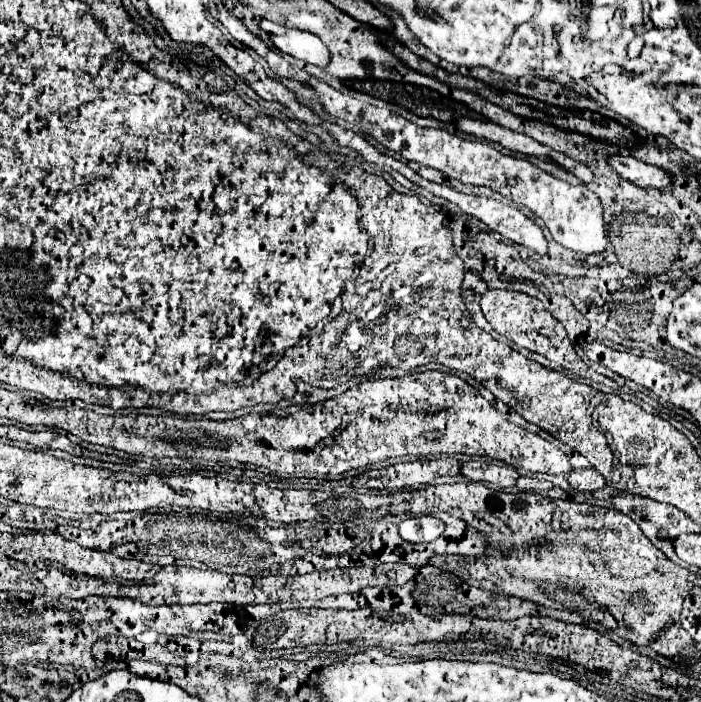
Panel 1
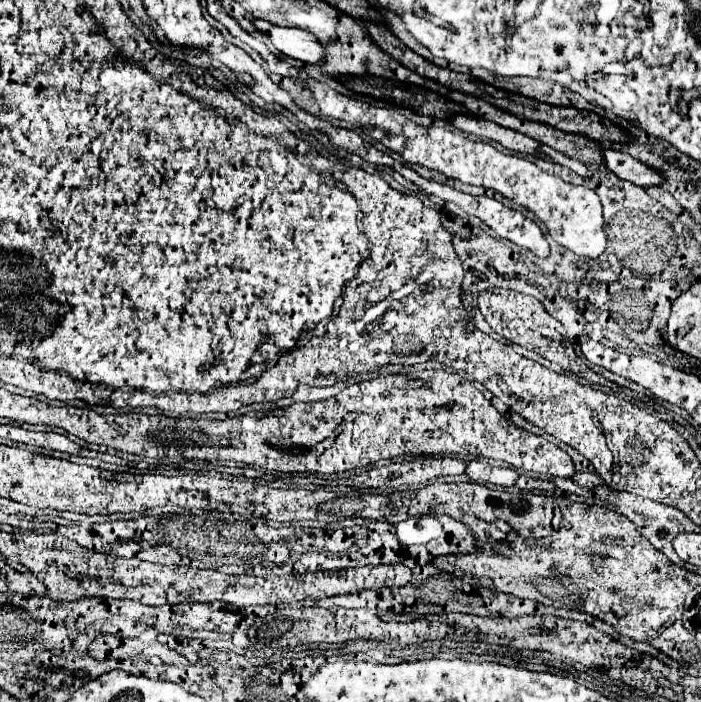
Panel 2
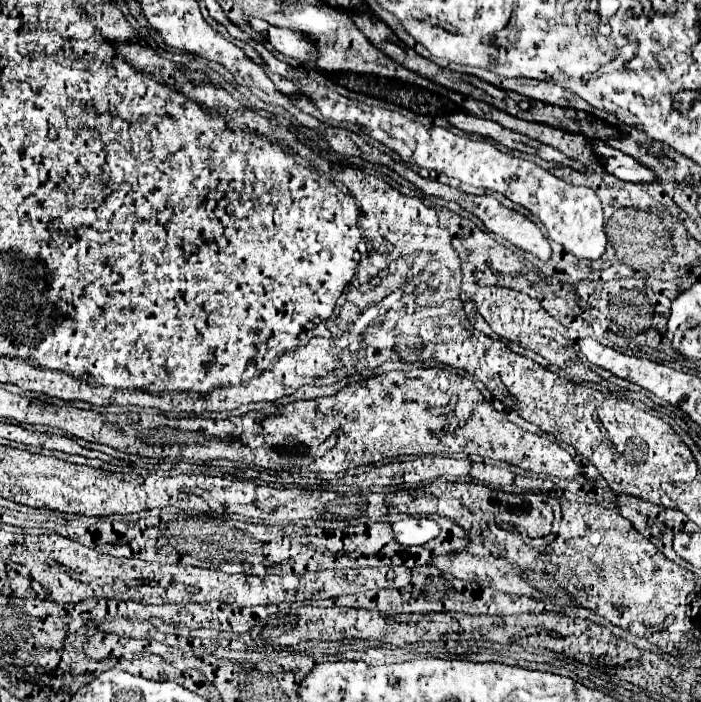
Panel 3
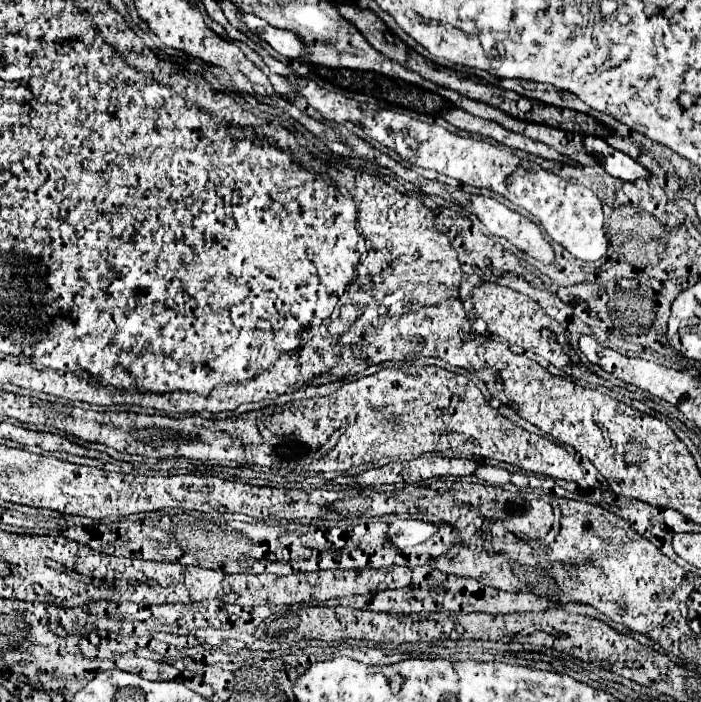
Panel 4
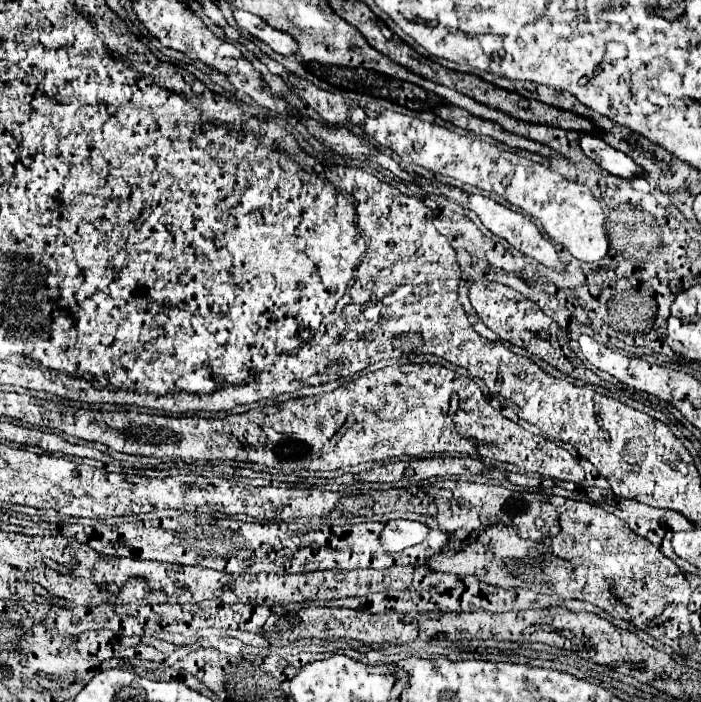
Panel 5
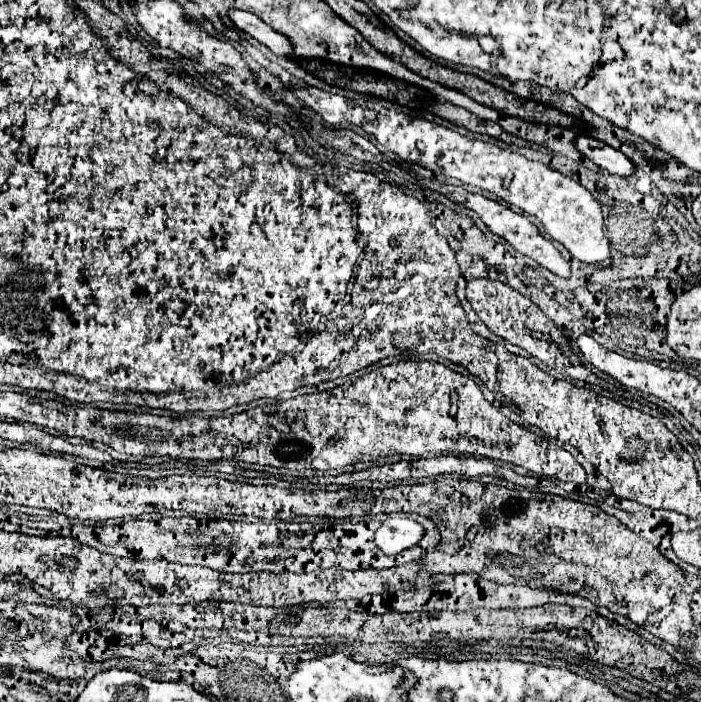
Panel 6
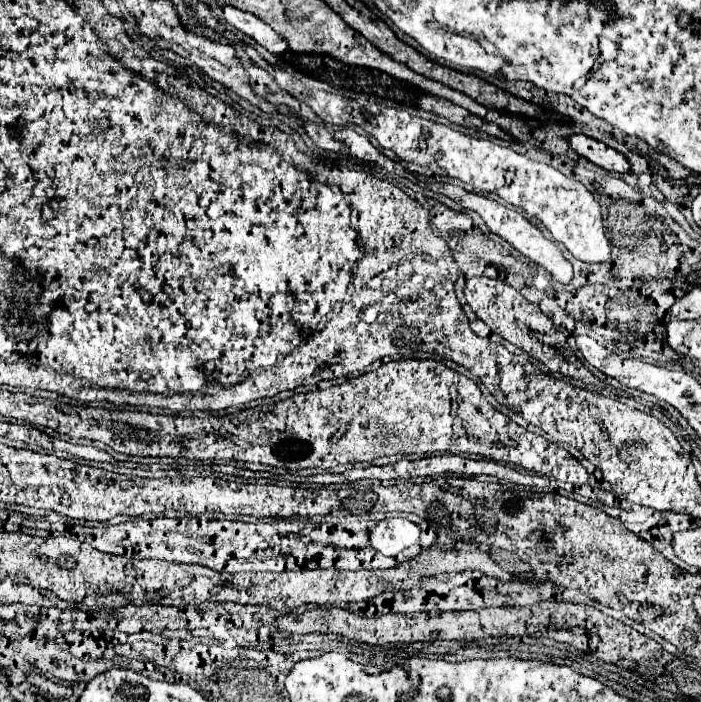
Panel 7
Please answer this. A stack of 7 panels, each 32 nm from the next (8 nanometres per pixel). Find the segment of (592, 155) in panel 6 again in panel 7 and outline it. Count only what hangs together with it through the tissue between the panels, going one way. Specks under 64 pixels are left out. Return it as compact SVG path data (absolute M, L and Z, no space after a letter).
M574 134L570 136L570 146L584 158L588 158L590 162L594 162L600 168L606 168L610 172L618 172L618 174L630 174L630 162L626 160L626 156L622 156L622 152L606 146L604 142L598 142L586 134Z

